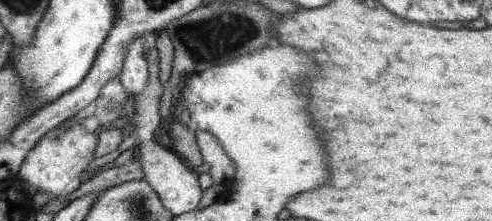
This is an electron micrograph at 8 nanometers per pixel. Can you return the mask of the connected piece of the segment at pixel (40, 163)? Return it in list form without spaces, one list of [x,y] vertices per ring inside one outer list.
[[[67,120],[45,133],[33,150],[29,151],[18,171],[18,177],[41,193],[53,195],[55,198],[67,197],[86,180],[84,171],[96,158],[97,145],[97,133],[86,130],[82,122]]]

